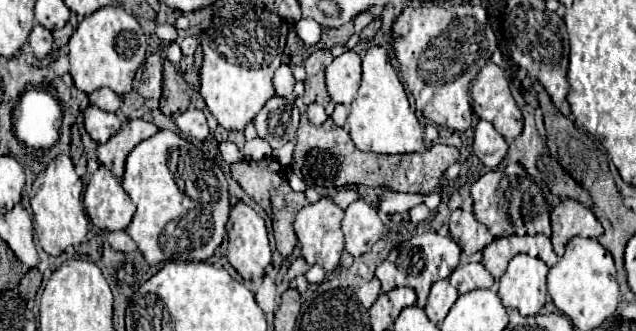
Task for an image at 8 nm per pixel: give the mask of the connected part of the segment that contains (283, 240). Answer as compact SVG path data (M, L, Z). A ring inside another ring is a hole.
M265 158L265 160L241 160L231 164L231 178L235 178L239 182L239 186L245 190L247 196L251 196L271 218L273 222L273 234L275 234L275 242L277 242L277 250L281 256L289 256L297 244L297 236L293 230L293 222L297 212L307 206L307 198L305 192L293 192L285 180L285 172L283 166L273 160L273 158Z

